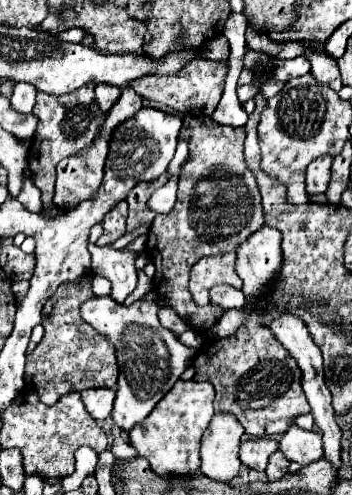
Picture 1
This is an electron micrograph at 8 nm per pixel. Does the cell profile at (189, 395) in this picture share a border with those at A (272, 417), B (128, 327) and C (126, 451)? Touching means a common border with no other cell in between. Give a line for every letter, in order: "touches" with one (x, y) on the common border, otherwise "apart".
A: touches (213, 388)
B: touches (154, 406)
C: touches (133, 448)

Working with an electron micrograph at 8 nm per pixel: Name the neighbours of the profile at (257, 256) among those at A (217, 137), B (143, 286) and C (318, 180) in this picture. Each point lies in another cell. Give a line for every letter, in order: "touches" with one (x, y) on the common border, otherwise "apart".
A: touches (249, 237)
B: apart
C: apart

